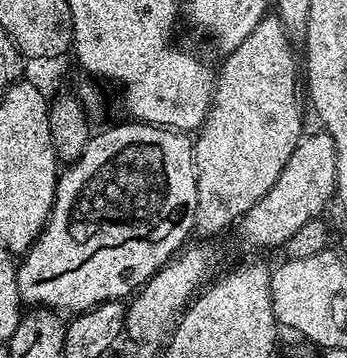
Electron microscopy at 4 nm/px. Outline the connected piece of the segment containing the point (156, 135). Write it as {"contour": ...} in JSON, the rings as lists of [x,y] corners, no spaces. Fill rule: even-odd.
{"contour":[[[123,122],[97,135],[95,132],[86,149],[82,149],[82,157],[59,172],[48,223],[32,248],[23,252],[24,260],[19,260],[16,269],[18,293],[29,308],[79,313],[106,301],[127,300],[189,242],[198,209],[193,140],[183,131],[156,127],[153,123]],[[175,223],[177,240],[164,239]]]}

